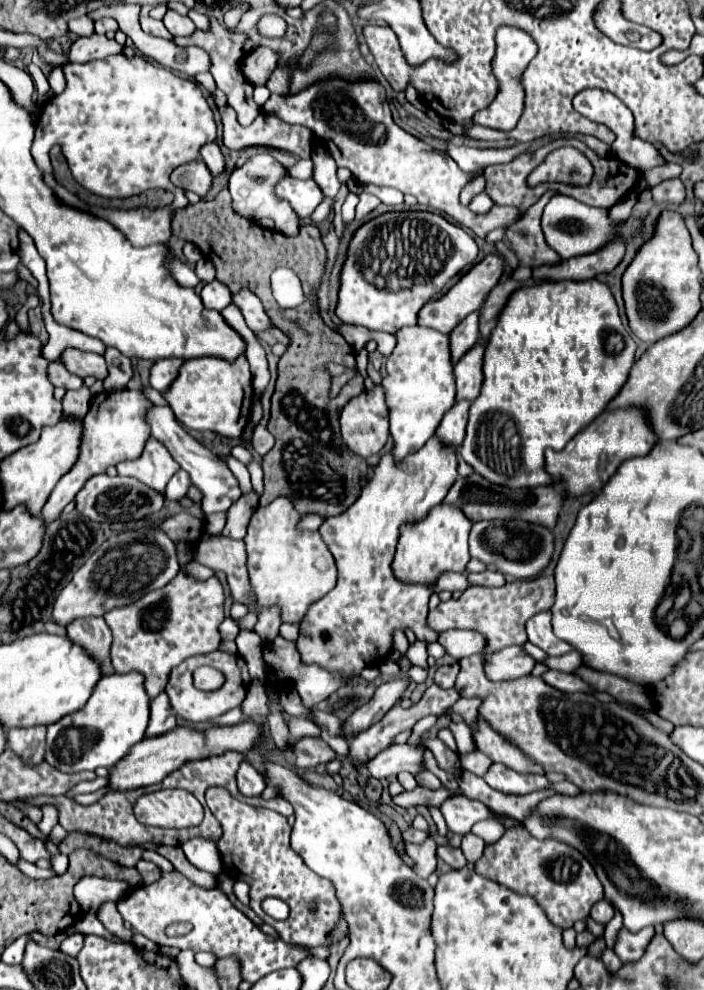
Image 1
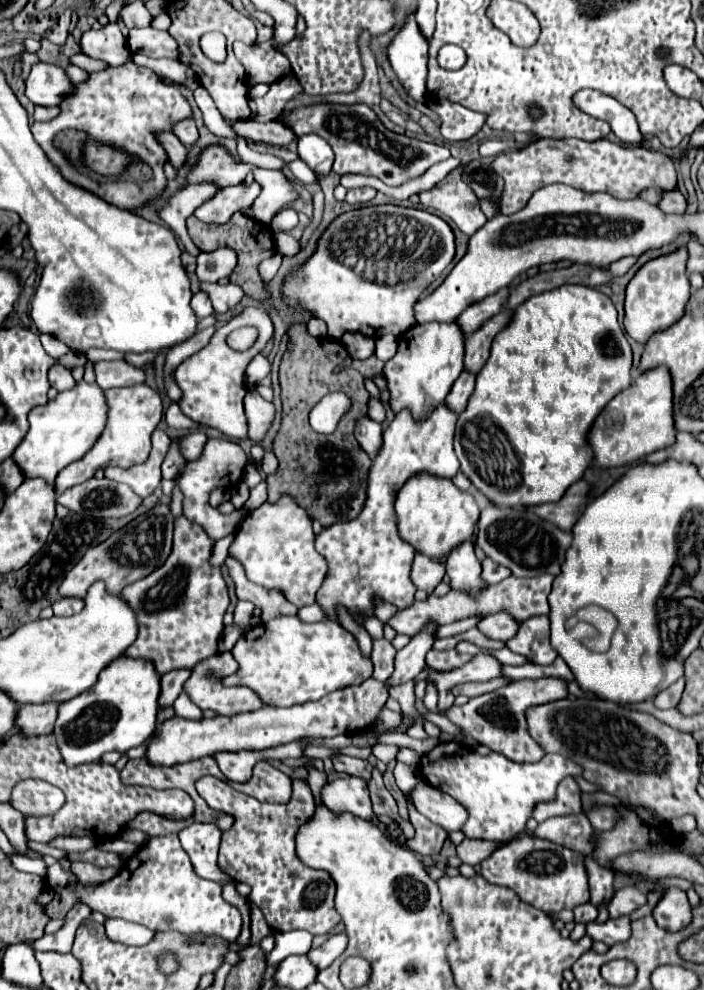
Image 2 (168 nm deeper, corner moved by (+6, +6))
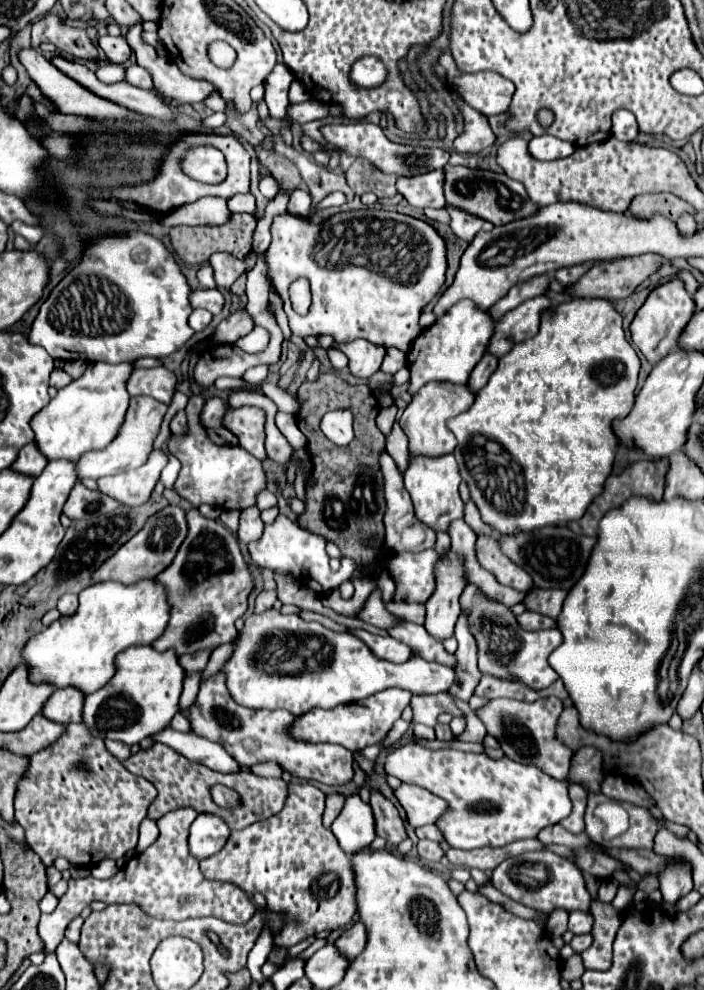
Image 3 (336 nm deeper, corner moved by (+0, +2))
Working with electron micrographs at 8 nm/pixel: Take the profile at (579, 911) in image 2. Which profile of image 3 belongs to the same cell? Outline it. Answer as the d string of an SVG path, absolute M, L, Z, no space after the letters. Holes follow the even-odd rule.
M572 911L570 913L570 921L568 921L568 931L572 931L574 935L582 935L582 933L590 933L592 931L592 915L590 913L582 913L582 911Z

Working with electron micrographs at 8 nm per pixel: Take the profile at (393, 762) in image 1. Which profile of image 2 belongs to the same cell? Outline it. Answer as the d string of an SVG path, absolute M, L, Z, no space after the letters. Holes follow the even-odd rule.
M352 775L352 777L342 777L332 783L326 783L320 791L320 799L336 813L348 811L362 819L372 819L374 811L372 811L370 795L366 793L368 793L366 781L362 781L362 777Z

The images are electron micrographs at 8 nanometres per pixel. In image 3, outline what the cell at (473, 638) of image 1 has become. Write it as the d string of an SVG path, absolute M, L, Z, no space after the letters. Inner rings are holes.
M526 611L526 613L518 615L518 623L520 623L524 629L528 629L528 631L552 629L552 627L556 627L556 619L544 617L542 613L532 613L532 611Z

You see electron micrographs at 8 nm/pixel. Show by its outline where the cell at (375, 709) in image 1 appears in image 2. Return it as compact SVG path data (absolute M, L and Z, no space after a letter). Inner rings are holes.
M426 625L418 635L412 637L412 641L400 649L396 653L396 659L394 659L394 673L390 675L390 679L384 683L388 689L394 687L394 685L402 685L406 681L414 681L418 677L418 673L426 667L424 663L424 657L426 653L430 651L432 643L434 643L434 633L436 625Z

